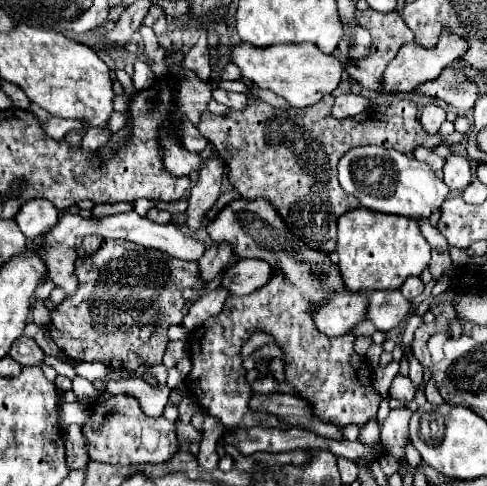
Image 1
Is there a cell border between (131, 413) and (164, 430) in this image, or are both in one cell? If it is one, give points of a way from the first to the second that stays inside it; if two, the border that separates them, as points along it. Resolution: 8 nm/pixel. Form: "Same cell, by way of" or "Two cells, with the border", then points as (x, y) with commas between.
Same cell, by way of (147, 423)

